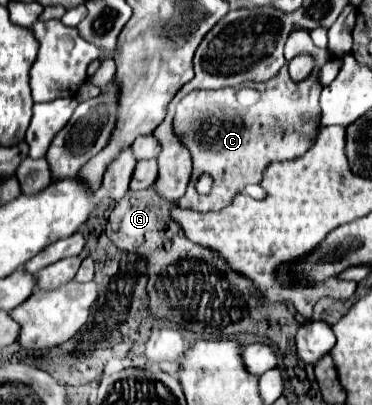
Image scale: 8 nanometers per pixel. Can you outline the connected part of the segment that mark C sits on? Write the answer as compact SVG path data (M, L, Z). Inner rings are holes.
M287 65L281 67L281 73L273 79L269 79L267 83L257 83L253 85L259 93L261 99L247 109L239 109L239 103L235 99L235 89L219 89L219 91L193 91L187 97L181 99L181 103L177 105L177 113L175 113L175 133L179 137L179 141L191 151L193 155L193 177L191 181L195 183L203 173L209 173L213 177L213 191L209 195L199 195L195 191L195 187L187 187L187 193L179 199L179 207L187 207L187 209L195 209L195 211L219 211L225 209L235 195L243 193L243 189L249 183L259 183L263 179L263 173L267 169L267 165L271 163L283 163L283 161L295 161L295 157L301 157L301 153L305 153L307 149L311 149L311 145L317 139L317 133L321 129L319 125L319 93L321 93L321 81L319 81L319 67L313 69L311 77L301 81L301 83L293 83L289 79L287 73ZM303 121L313 121L315 129L313 131L301 131L295 133L295 137L289 133L291 127L299 127Z

